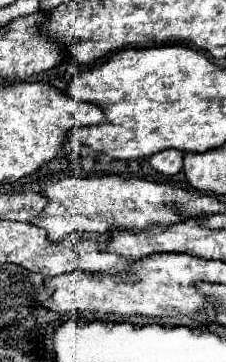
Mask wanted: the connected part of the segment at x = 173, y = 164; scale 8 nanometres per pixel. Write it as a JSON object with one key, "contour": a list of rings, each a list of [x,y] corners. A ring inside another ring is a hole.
{"contour":[[[163,150],[163,152],[153,154],[149,158],[149,164],[157,172],[173,176],[173,174],[181,172],[181,168],[183,168],[183,156],[185,156],[185,152],[181,152],[181,150]]]}

